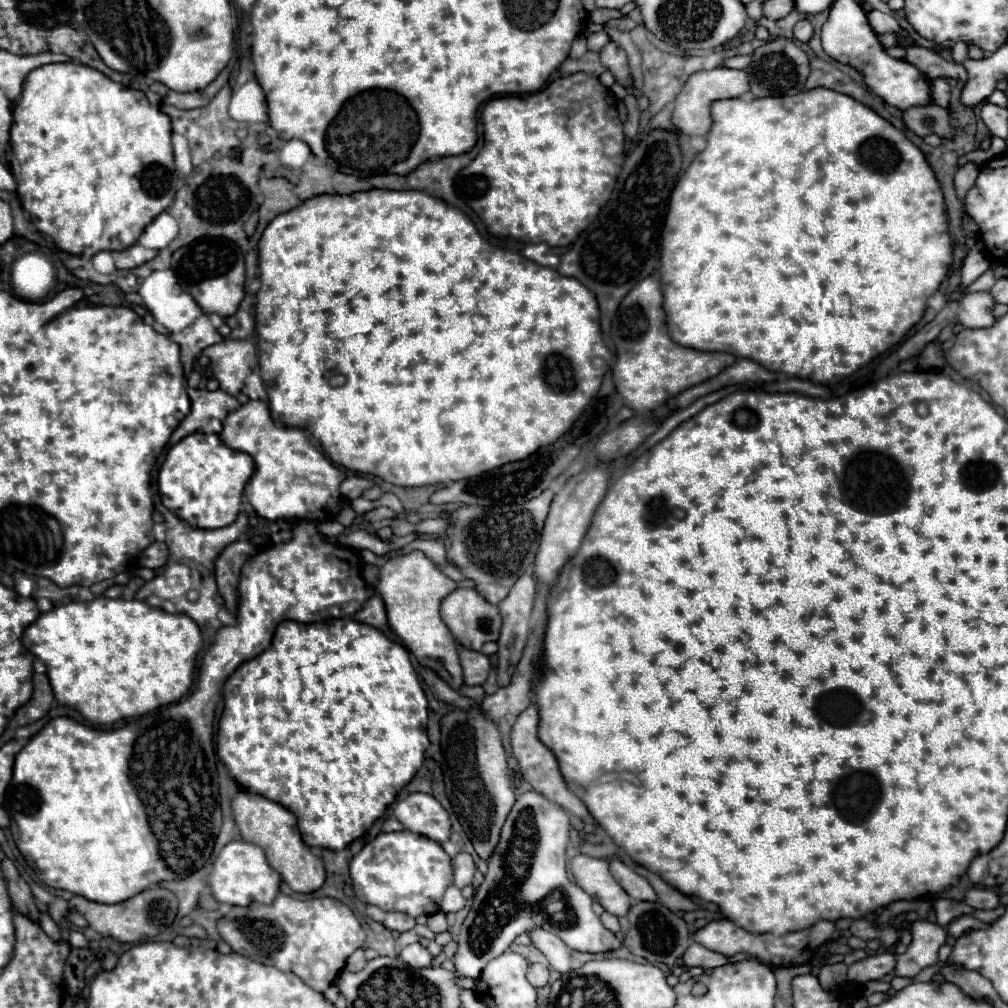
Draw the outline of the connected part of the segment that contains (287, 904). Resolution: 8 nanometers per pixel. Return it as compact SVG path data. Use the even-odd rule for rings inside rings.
M279 894L275 898L275 902L269 906L257 904L257 902L253 902L247 908L233 906L231 912L225 914L217 922L217 932L233 948L233 952L237 952L249 960L257 960L261 964L275 966L281 972L293 972L305 984L309 984L315 992L325 992L333 984L337 974L345 968L347 958L357 948L361 948L365 942L365 932L363 932L359 920L355 918L355 914L349 910L349 906L345 906L333 898L327 898L327 896L325 898L297 900L297 898Z

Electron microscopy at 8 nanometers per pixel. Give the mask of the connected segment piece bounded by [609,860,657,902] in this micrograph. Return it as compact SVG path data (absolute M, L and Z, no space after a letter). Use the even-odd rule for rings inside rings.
M611 860L611 874L613 878L621 884L621 888L633 898L633 900L649 900L649 902L655 902L657 896L655 896L655 890L651 888L651 884L635 874L629 866L625 866L621 860Z

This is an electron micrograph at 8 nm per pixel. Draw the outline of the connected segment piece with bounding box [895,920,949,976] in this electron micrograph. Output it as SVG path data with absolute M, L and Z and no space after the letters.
M915 922L911 926L913 942L909 944L907 952L897 956L897 976L917 976L923 968L937 962L939 948L947 942L947 928L933 924L933 922Z

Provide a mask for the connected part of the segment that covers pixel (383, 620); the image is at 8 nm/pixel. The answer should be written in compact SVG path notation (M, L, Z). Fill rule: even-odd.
M377 594L371 596L365 602L365 606L357 612L355 618L359 622L363 622L363 624L369 624L369 626L385 632L385 634L389 632L389 622L387 622L387 616L385 616L385 606L383 606L383 600Z

